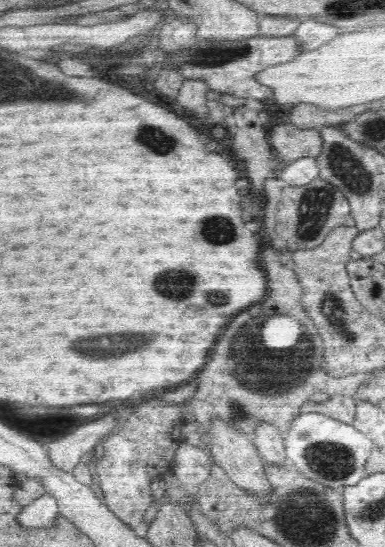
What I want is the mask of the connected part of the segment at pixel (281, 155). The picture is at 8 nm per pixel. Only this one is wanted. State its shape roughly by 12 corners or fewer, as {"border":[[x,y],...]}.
{"border":[[276,125],[267,138],[282,164],[316,157],[314,129]]}

